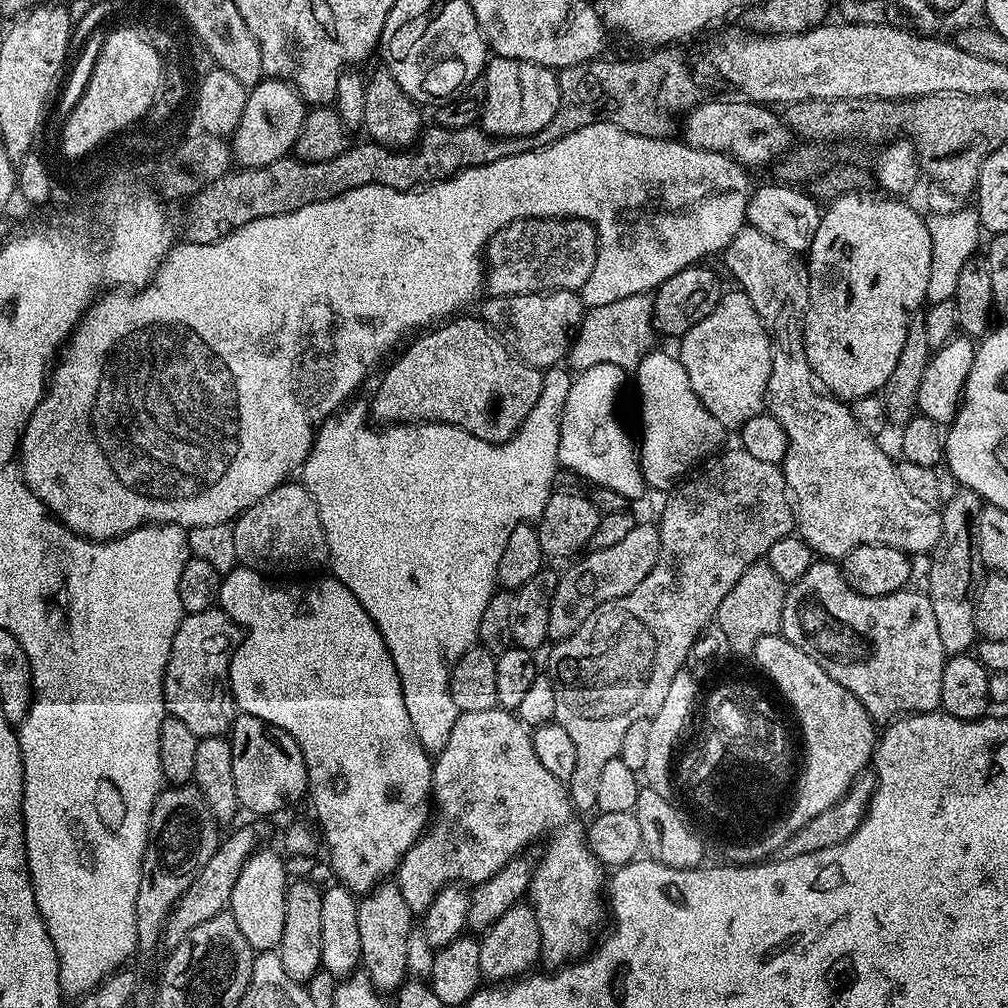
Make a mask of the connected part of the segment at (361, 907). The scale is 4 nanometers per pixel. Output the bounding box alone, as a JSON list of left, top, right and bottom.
[356,882,414,993]

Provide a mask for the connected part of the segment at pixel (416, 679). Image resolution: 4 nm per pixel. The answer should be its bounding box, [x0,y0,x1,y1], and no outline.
[302,366,573,754]

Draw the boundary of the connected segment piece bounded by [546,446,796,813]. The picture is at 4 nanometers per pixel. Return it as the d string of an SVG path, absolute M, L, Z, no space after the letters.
M733 446L729 452L721 451L708 466L701 476L685 479L671 493L673 496L658 519L660 553L658 562L654 562L654 570L650 570L630 594L606 602L597 612L590 614L570 638L551 645L546 672L554 690L554 720L566 730L566 734L570 734L578 754L574 774L566 782L577 813L596 808L602 769L606 762L619 757L622 738L630 722L649 719L658 706L662 706L670 682L674 682L674 674L679 673L687 656L692 654L700 631L715 621L718 606L722 606L722 598L734 590L734 582L742 578L751 564L767 557L770 546L774 546L778 538L793 535L796 528L794 504L780 464L761 462L746 449Z

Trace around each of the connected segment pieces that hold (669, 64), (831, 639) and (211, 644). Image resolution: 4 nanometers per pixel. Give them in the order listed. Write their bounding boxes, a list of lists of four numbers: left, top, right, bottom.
[[184,46,701,244],[780,558,946,722],[164,606,241,738]]

